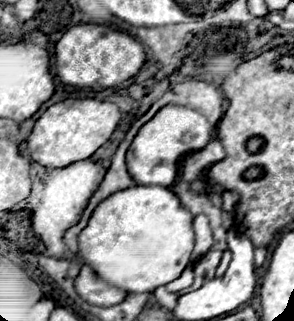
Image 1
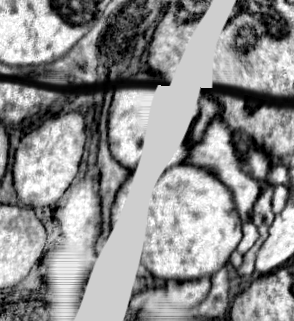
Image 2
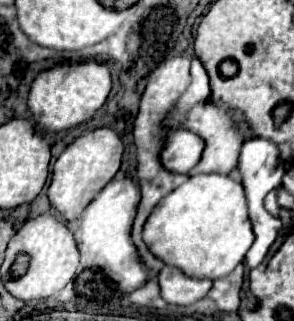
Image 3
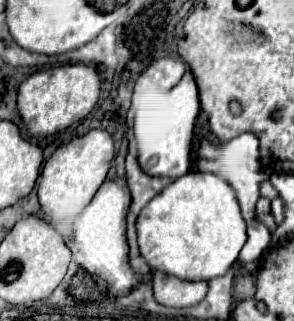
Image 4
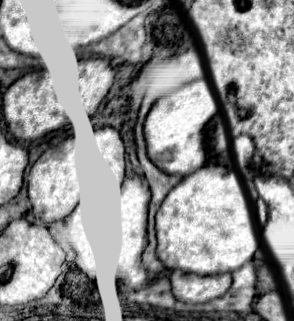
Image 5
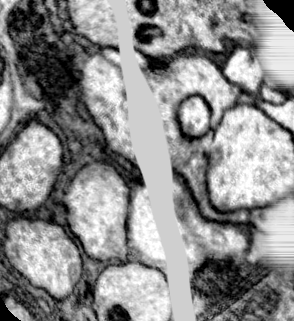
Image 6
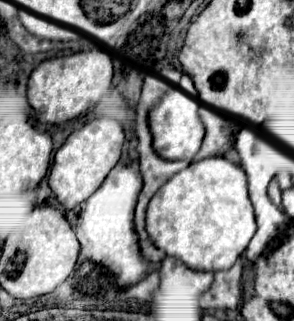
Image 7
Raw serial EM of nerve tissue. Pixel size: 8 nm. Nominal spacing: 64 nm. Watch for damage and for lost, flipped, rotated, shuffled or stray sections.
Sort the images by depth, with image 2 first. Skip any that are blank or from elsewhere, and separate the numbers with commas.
2, 1, 5, 4, 7, 3, 6

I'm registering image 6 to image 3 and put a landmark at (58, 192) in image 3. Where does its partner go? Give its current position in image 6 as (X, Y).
(92, 250)

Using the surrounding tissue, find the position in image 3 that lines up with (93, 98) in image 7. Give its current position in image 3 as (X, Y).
(87, 109)

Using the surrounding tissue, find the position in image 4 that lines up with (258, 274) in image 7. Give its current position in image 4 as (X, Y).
(255, 280)

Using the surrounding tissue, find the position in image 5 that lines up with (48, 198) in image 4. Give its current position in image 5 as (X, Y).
(40, 199)

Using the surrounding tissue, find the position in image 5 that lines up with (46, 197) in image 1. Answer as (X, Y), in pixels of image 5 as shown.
(77, 247)

